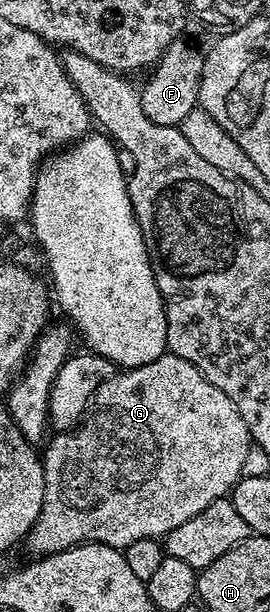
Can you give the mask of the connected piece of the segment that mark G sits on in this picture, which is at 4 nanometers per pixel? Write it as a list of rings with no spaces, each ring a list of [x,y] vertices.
[[[165,354],[159,356],[152,364],[117,371],[106,382],[102,382],[83,421],[68,432],[56,432],[47,444],[48,449],[43,449],[42,452],[44,461],[42,510],[26,537],[26,545],[28,544],[29,550],[33,552],[31,555],[36,558],[61,552],[76,544],[105,544],[111,548],[123,550],[142,538],[155,540],[167,536],[170,530],[182,526],[182,522],[206,510],[210,502],[227,497],[231,493],[236,487],[237,480],[241,479],[242,462],[245,461],[250,437],[242,414],[238,414],[238,406],[234,406],[234,402],[230,402],[230,398],[226,398],[226,394],[222,394],[222,390],[218,390],[214,382],[207,380],[190,362]]]

